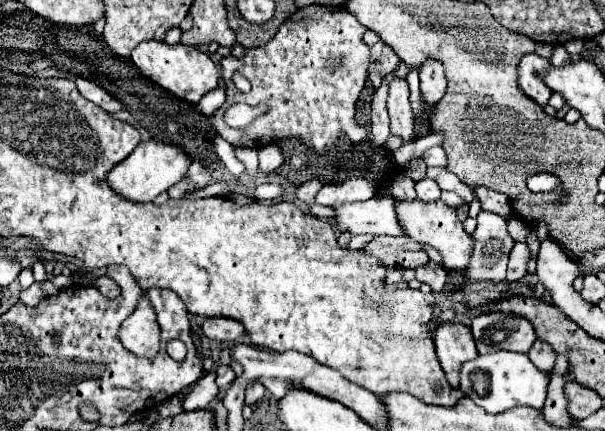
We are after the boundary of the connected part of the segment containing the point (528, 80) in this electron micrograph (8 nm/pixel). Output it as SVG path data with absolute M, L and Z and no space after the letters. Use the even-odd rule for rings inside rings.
M535 53L531 55L525 55L521 59L521 69L519 69L519 87L521 91L533 99L535 103L539 103L541 107L547 105L549 97L551 97L551 91L549 87L543 83L543 75L545 75L545 69L551 67L551 61L549 59L543 59Z

